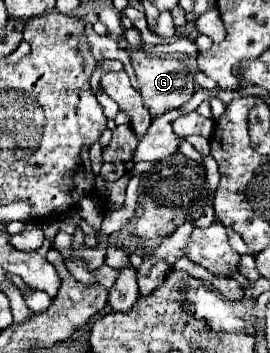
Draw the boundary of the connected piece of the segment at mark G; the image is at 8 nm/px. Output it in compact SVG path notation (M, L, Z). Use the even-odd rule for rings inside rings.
M133 51L131 53L131 63L135 69L135 75L141 85L141 95L145 101L145 107L153 117L159 117L171 109L181 107L191 99L195 93L195 73L185 65L181 59L173 57L149 57L143 51Z

